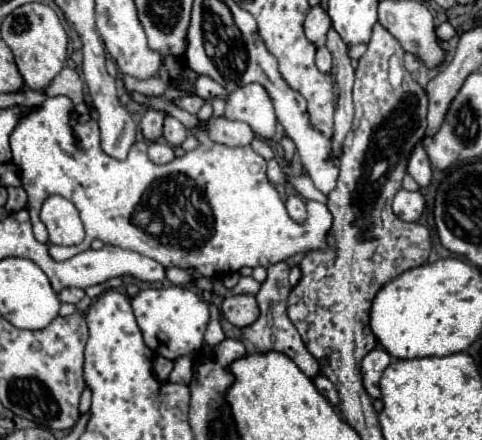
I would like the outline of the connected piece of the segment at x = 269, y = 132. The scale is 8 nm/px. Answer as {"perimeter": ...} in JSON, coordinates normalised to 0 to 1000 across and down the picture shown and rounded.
{"perimeter":[[[510,191],[469,223],[469,255],[465,268],[498,273],[523,286],[531,309],[560,318],[573,300],[573,259],[564,227],[544,191]]]}

